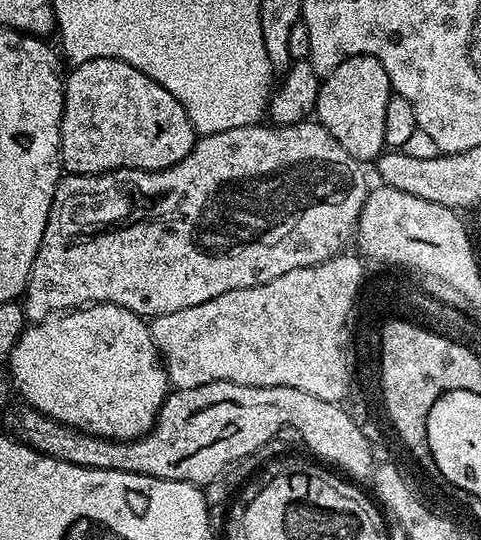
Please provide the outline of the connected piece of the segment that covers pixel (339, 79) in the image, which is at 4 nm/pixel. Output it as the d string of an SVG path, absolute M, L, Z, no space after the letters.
M354 56L341 62L341 66L333 69L328 76L322 77L313 116L325 130L329 130L329 134L333 134L333 138L339 143L341 150L345 150L345 154L360 162L375 162L385 151L385 106L389 106L392 94L385 66L381 66L381 62L377 62L377 58L372 56Z

